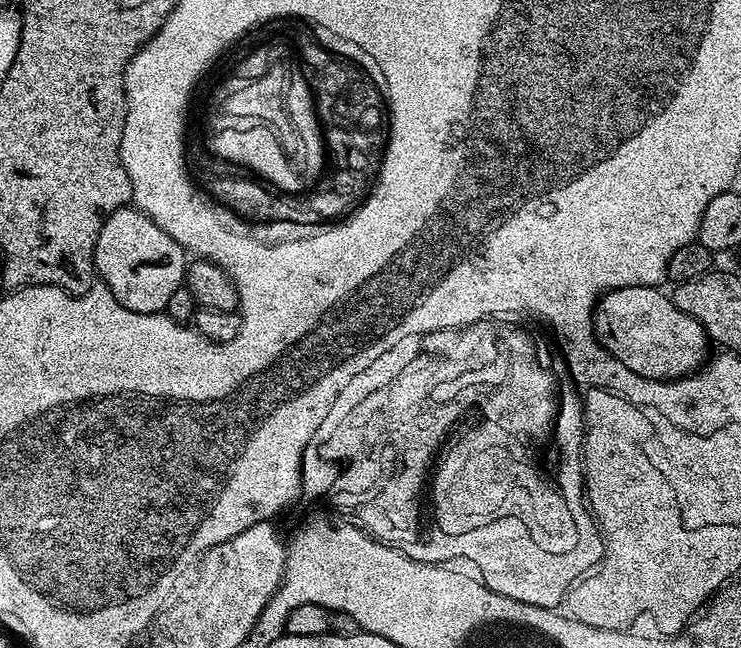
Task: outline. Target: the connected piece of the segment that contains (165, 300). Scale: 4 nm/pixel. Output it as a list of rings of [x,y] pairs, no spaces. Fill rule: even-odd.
[[[135,206],[114,210],[105,218],[94,250],[97,277],[112,291],[114,298],[122,302],[126,310],[138,314],[154,314],[167,309],[174,290],[182,287],[186,280],[184,256],[186,256],[185,247],[176,242],[170,234],[166,234],[162,226],[156,225],[145,212],[141,212]]]

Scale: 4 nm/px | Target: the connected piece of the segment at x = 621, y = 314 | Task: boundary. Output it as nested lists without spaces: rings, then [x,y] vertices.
[[[639,284],[614,288],[605,292],[596,302],[596,311],[592,318],[592,327],[596,329],[596,340],[626,366],[626,370],[634,370],[634,374],[642,374],[647,380],[680,380],[683,376],[691,376],[700,371],[706,363],[710,341],[703,324],[699,324],[690,314],[682,314],[678,306],[674,306],[671,295],[667,291],[659,292],[656,286]]]

